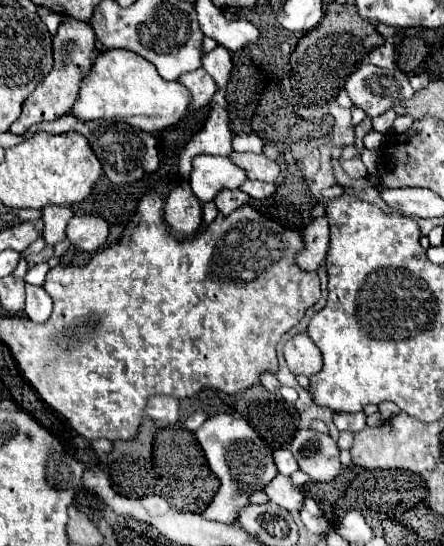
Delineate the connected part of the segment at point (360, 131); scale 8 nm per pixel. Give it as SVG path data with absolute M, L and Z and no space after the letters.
M365 117L363 123L359 123L359 125L355 127L355 147L363 147L363 137L365 137L371 129L373 129L371 117Z

